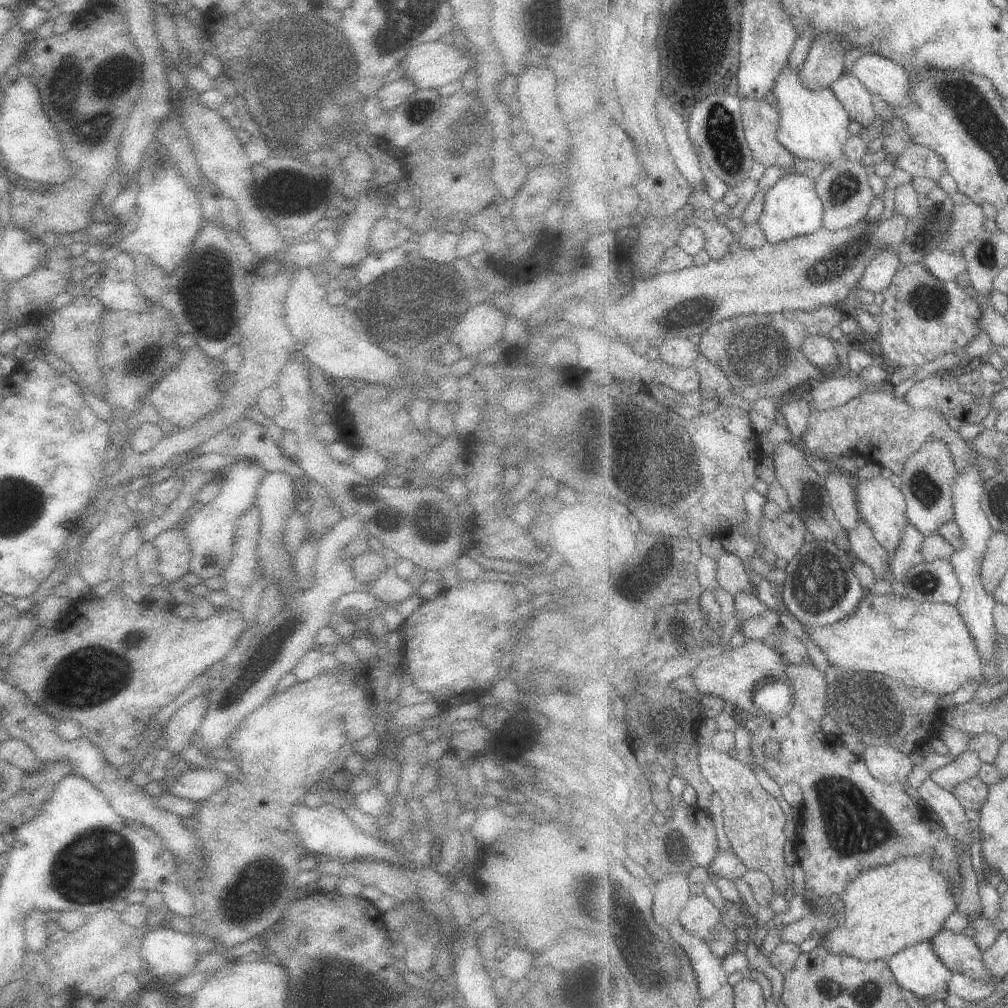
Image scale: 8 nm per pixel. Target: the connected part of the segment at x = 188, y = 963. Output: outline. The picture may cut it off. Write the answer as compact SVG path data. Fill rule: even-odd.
M171 926L150 928L140 944L142 960L150 964L156 978L164 974L178 974L186 976L198 962L201 952L194 946L190 936Z

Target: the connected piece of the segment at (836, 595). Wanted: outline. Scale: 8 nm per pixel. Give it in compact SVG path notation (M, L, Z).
M811 538L800 554L790 561L786 568L789 577L782 597L788 611L802 622L804 628L839 623L852 617L863 605L869 591L862 586L854 570L857 559L855 554L848 554L848 549L843 549L837 542Z

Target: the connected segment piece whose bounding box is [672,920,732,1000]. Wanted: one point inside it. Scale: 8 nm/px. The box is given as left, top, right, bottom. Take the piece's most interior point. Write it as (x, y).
(709, 968)

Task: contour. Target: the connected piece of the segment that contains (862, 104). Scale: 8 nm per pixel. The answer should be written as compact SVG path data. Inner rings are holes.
M844 74L831 87L847 107L855 125L867 128L879 120L874 96L858 76Z

